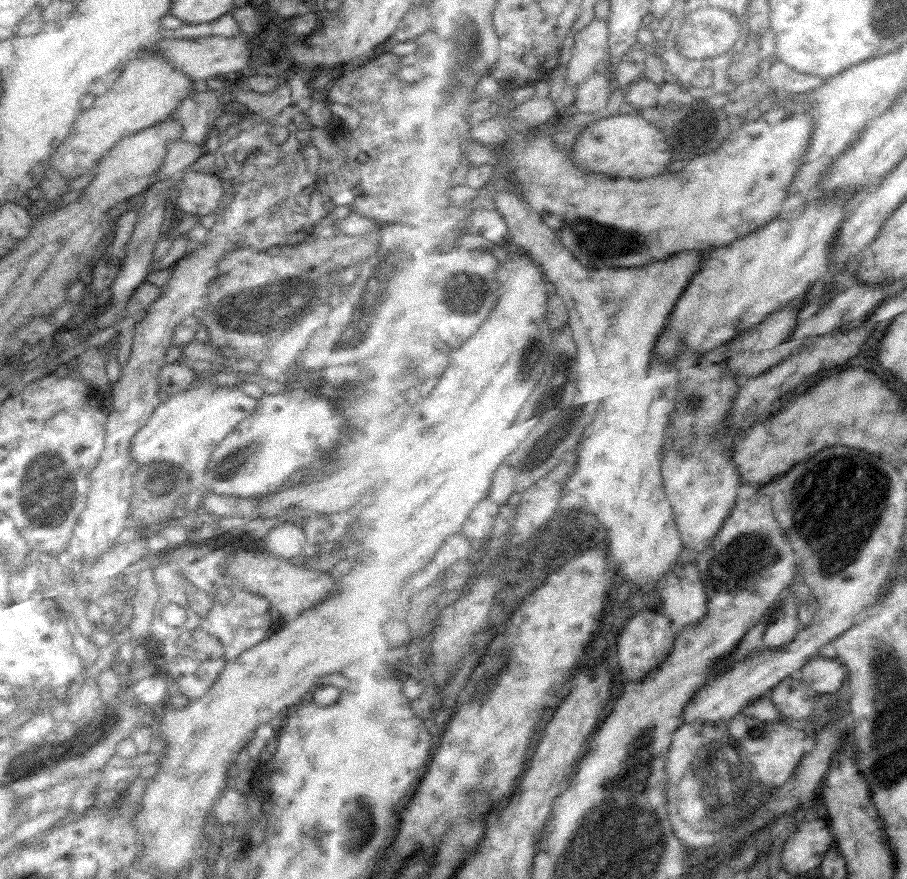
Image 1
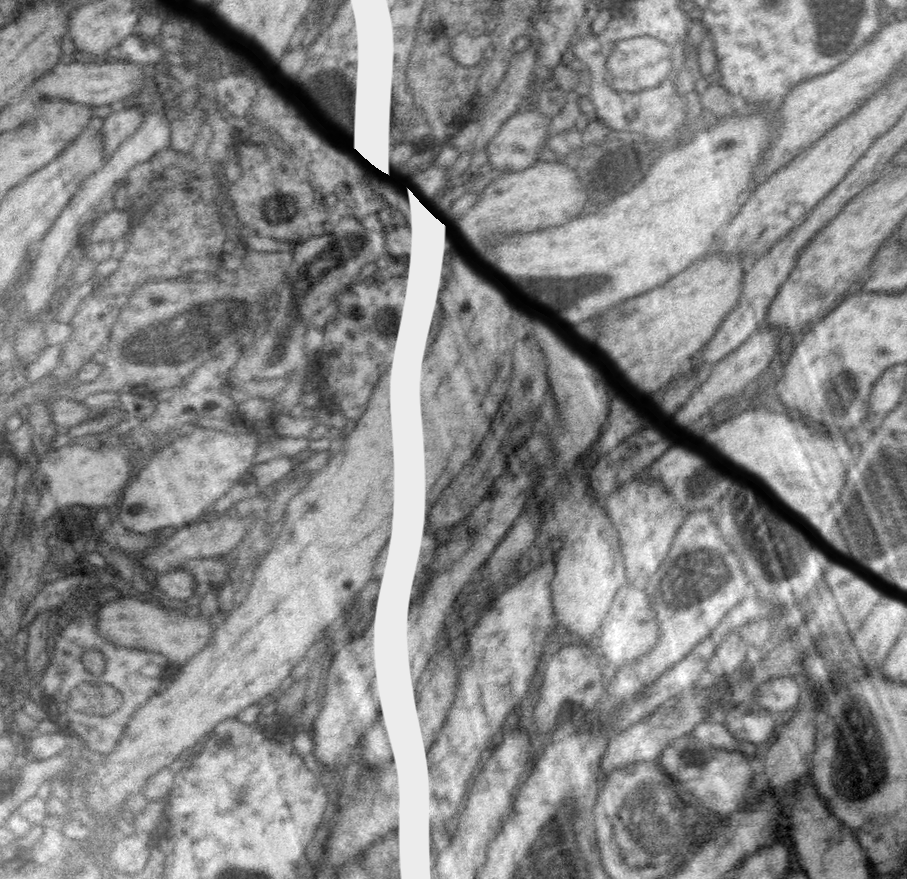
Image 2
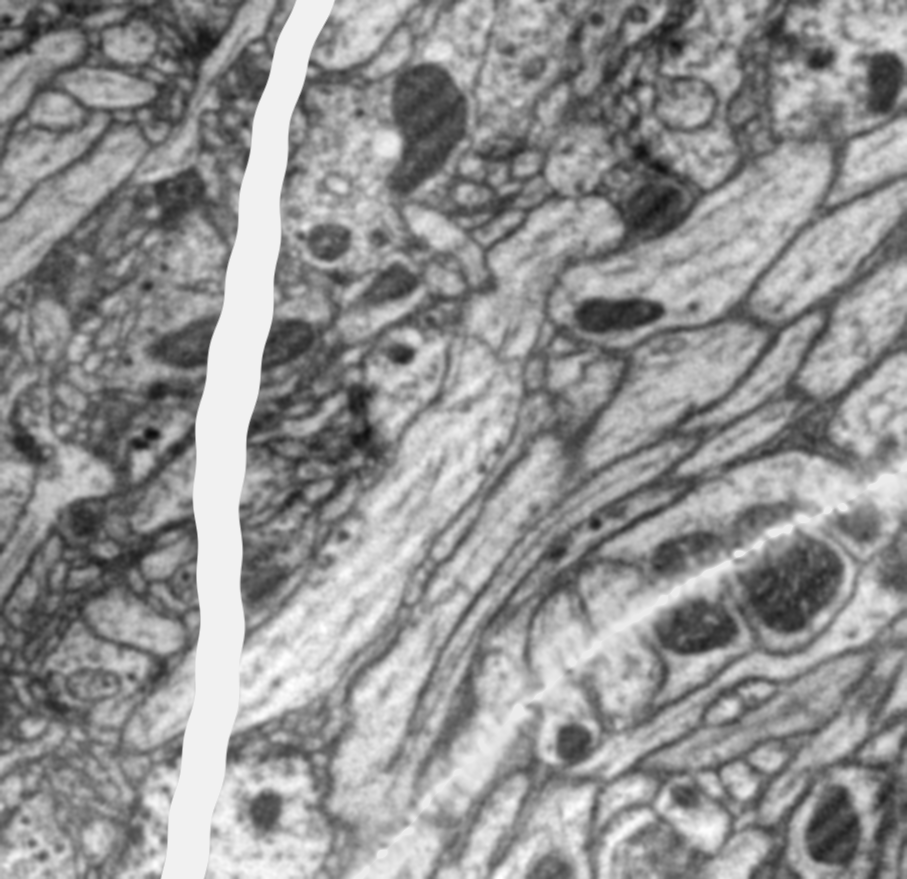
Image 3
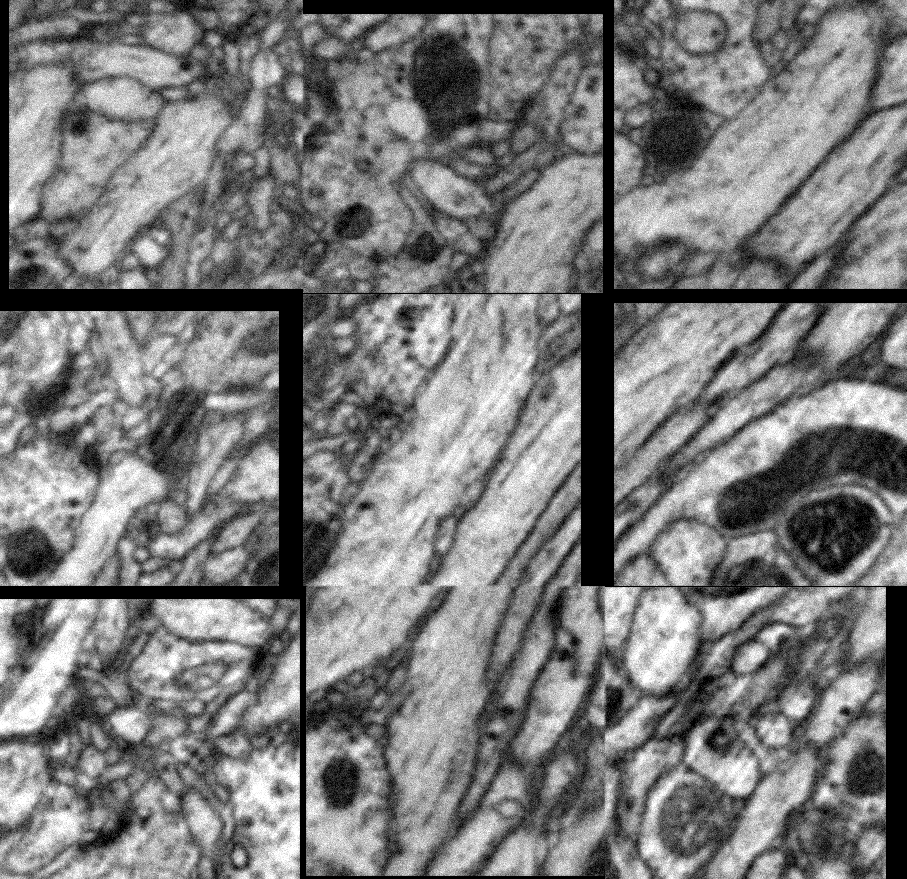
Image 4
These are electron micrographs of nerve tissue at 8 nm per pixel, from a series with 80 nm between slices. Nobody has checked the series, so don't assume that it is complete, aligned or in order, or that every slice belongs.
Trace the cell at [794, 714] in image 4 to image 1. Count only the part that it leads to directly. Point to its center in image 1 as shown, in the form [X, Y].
[823, 675]

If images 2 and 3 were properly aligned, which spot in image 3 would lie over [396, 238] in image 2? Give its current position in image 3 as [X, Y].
[446, 284]

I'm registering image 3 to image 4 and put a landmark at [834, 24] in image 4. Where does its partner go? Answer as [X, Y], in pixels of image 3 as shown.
[815, 105]

